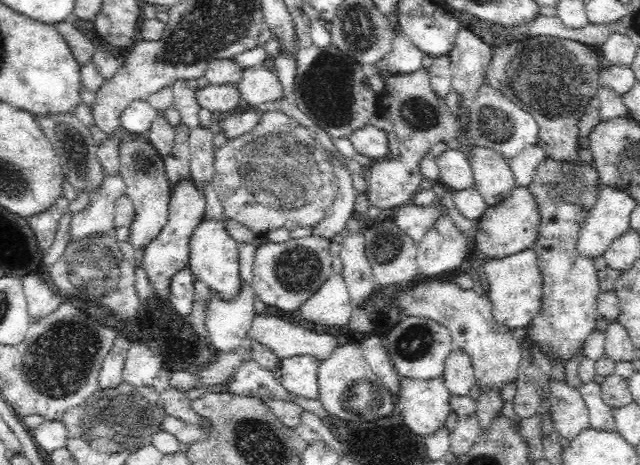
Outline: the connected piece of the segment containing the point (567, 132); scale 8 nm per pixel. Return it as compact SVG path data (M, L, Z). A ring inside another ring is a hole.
M557 36L524 37L494 50L484 84L502 91L512 102L536 119L539 128L537 144L548 158L557 162L572 163L579 160L579 120L592 98L597 96L597 90L601 88L599 76L603 66L603 59L581 42Z

